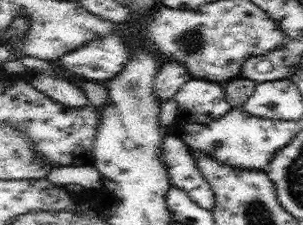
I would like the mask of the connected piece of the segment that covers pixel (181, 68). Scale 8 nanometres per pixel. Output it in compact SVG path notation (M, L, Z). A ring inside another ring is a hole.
M180 60L165 61L156 80L157 97L161 101L176 98L181 89L194 78L194 74Z

